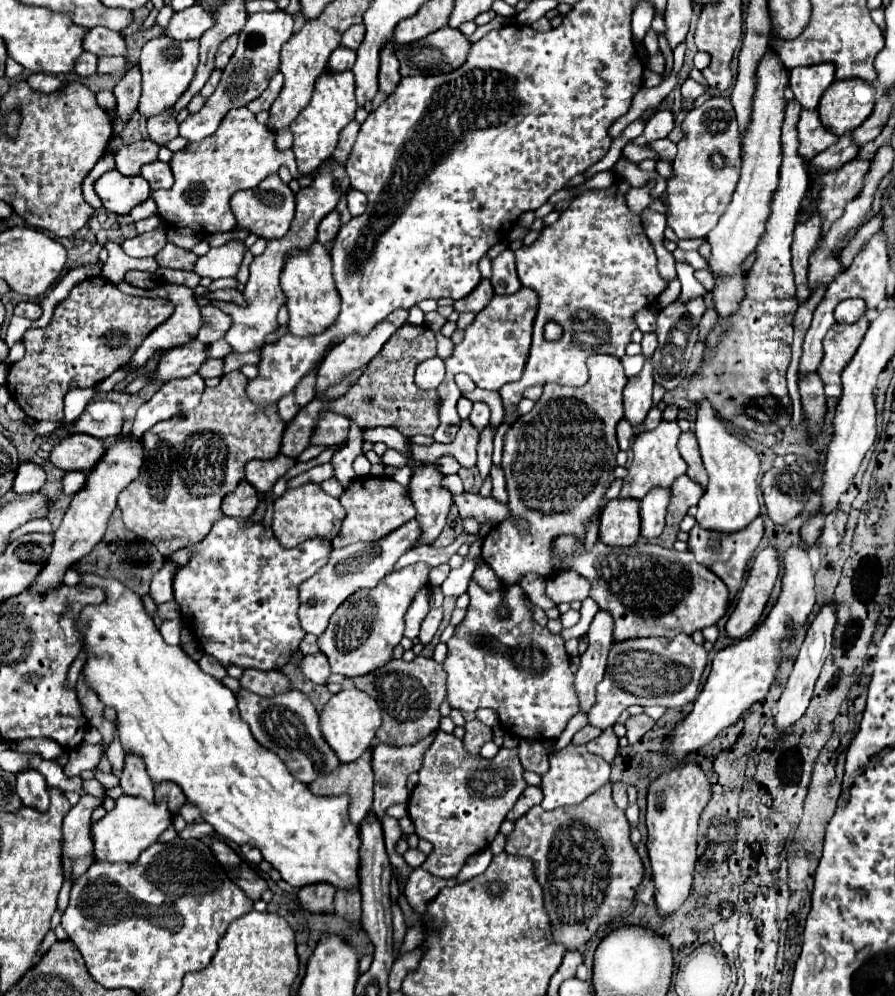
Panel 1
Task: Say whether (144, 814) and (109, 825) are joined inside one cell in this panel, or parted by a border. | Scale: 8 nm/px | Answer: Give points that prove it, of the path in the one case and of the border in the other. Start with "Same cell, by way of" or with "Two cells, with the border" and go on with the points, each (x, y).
Same cell, by way of (126, 820)

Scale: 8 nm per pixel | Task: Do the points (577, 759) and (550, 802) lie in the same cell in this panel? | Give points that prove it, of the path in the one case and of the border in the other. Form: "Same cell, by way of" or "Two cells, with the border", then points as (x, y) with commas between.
Same cell, by way of (567, 775)

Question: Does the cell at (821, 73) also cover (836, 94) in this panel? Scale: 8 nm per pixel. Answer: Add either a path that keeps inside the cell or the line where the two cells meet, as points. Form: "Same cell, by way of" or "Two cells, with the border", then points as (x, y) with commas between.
Two cells, with the border (817, 110), (818, 104), (820, 103), (820, 100), (822, 99), (824, 92), (832, 85), (832, 82), (835, 82), (835, 80)

